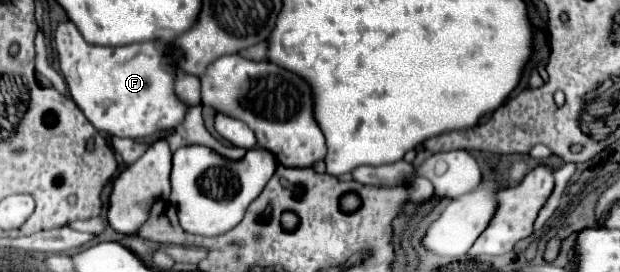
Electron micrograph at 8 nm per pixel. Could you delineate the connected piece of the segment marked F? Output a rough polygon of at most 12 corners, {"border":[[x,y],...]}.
{"border":[[73,21],[55,45],[95,129],[141,139],[189,105],[155,41],[91,45]]}

